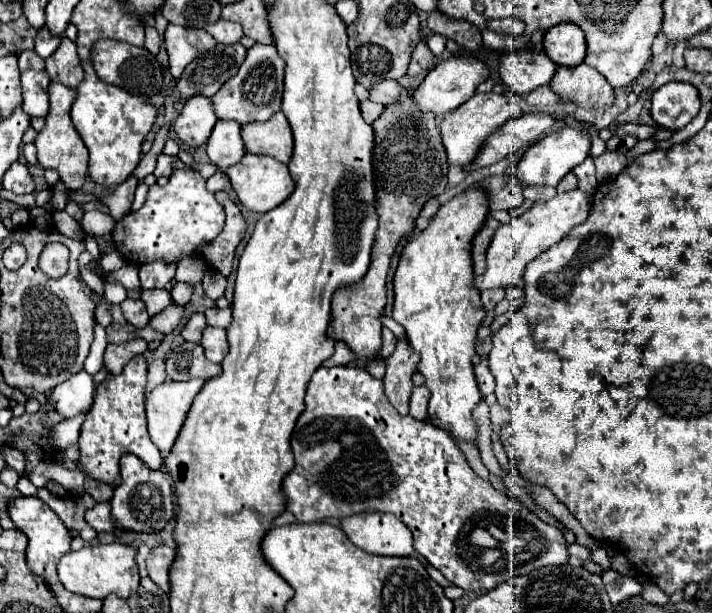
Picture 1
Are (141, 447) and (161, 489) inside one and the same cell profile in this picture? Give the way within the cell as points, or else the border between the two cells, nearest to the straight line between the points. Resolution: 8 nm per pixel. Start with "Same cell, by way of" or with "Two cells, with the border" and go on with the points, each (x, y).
Two cells, with the border (115, 488), (121, 481), (121, 458), (127, 454), (134, 454), (151, 470), (161, 469)

